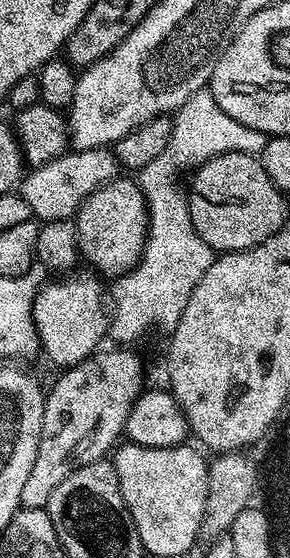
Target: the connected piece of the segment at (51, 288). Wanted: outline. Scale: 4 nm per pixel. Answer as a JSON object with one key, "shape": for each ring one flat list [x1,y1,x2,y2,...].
{"shape":[[78,271,51,279,34,295,34,325,38,331,38,343,54,364,94,355,99,351,101,344,98,343,108,336,108,296,102,293,103,281,93,271]]}

